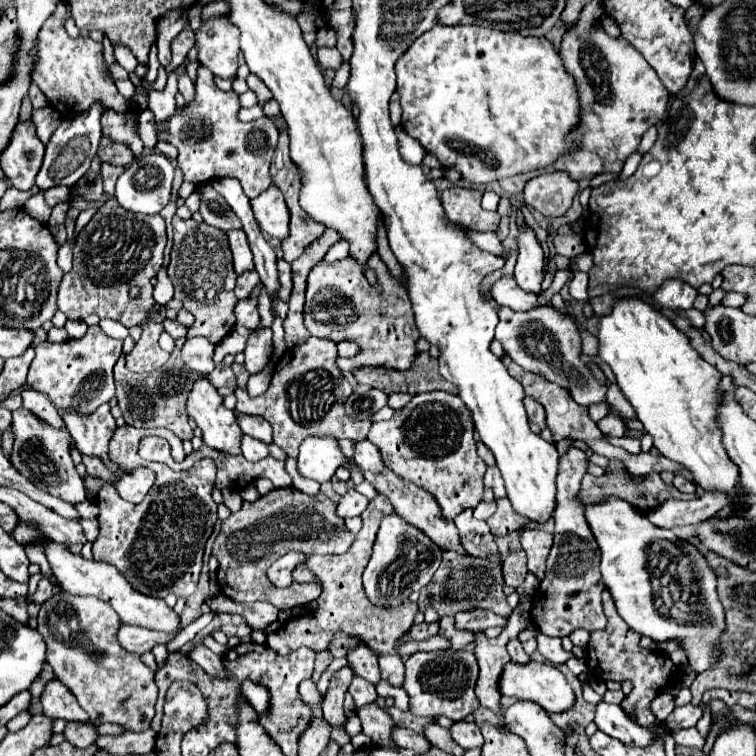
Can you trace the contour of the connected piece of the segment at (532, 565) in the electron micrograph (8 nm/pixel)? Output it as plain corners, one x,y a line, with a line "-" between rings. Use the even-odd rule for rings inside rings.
523,530
521,532
521,544
527,552
527,568
531,574
535,574
537,580
543,580
545,576
545,560
553,544
553,534
547,534
543,530

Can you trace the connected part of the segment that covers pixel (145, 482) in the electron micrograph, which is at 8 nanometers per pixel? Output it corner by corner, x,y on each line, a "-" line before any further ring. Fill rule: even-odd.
137,468
131,474
125,472
123,478
119,482
115,482
115,488
121,494
121,498
125,498
127,502
139,504
139,502
143,502
147,492
151,490
153,482
155,482
155,474
151,470

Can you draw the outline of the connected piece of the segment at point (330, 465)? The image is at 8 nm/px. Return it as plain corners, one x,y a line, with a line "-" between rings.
315,438
315,444
303,444
301,456
307,456
309,462
303,468
303,476
315,476
319,484
329,482
335,474
335,470
345,464
345,456
337,448
337,442
333,438

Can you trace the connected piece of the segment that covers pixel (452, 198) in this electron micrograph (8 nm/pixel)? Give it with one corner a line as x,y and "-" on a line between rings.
447,188
441,192
441,202
447,216
477,232
495,232
501,216
481,208
481,192
467,188

